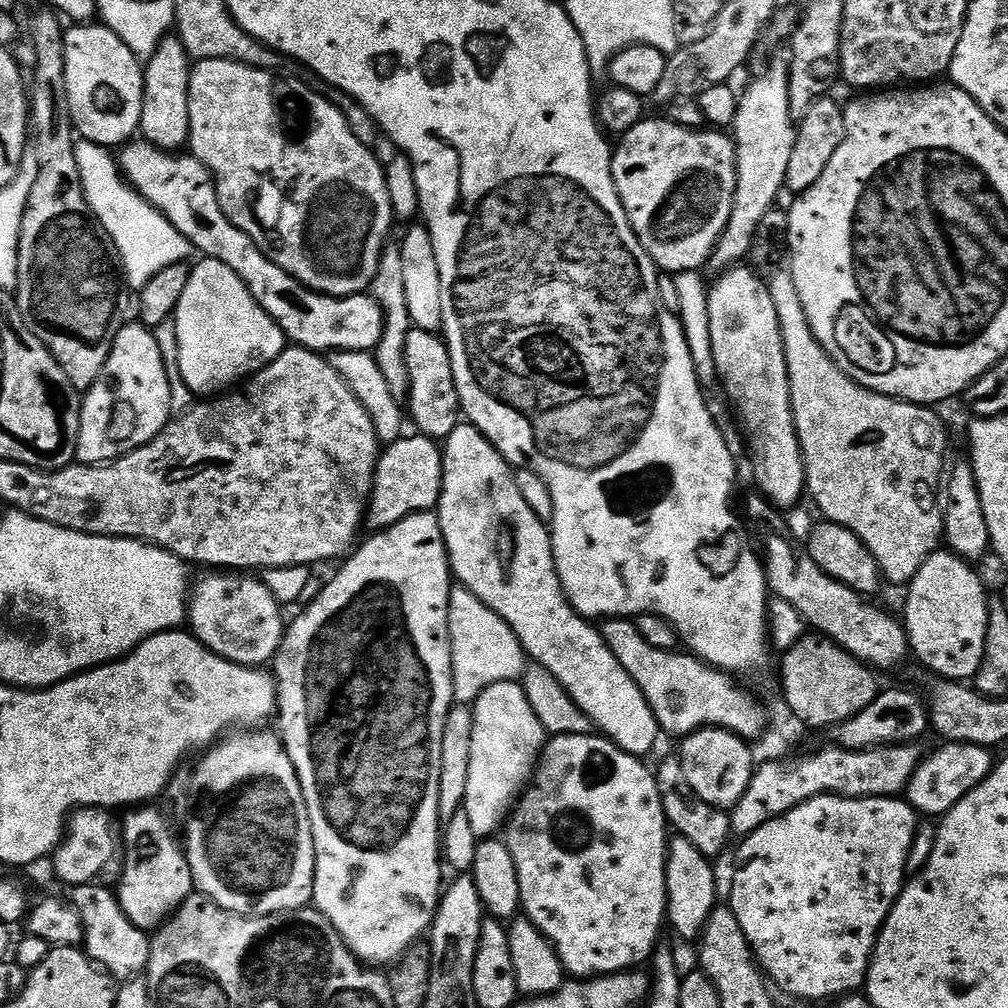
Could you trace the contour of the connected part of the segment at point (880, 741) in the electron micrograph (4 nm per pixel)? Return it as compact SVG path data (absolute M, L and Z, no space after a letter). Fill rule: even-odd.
M888 688L885 692L883 689L874 698L874 702L870 702L870 706L866 706L866 710L854 714L854 718L831 729L830 736L836 739L833 741L838 742L839 747L850 750L866 750L867 748L883 748L889 744L910 744L919 741L921 739L919 736L924 731L928 732L929 728L929 705L918 693L911 692L908 688Z

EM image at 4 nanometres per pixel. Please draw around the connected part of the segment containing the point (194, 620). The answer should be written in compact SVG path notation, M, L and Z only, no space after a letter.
M208 574L205 580L195 581L190 592L190 603L186 613L191 635L195 636L209 652L222 657L232 664L243 664L246 668L264 666L264 663L275 661L276 651L284 641L286 619L282 613L282 605L276 601L274 594L264 585L263 579L252 574Z

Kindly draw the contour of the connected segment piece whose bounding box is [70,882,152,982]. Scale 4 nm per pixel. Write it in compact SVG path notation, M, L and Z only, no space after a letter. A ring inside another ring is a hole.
M100 882L82 884L71 889L71 903L84 923L82 947L95 964L120 982L139 977L147 969L152 941L149 933L140 929L126 916L117 900L117 893L103 888Z

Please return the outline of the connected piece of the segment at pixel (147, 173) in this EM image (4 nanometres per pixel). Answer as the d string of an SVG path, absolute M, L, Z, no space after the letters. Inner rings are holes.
M147 142L136 143L129 143L121 151L125 152L119 153L118 163L124 179L147 204L154 205L157 212L161 212L185 236L195 251L197 248L201 252L199 254L201 257L217 260L230 266L230 270L234 270L234 274L242 278L242 282L250 290L258 306L266 310L266 314L283 330L285 337L295 347L308 348L312 352L321 354L331 354L334 352L372 352L378 346L384 329L384 315L371 295L324 296L320 292L312 292L303 284L299 284L293 276L286 274L286 270L282 270L282 266L270 262L266 254L258 250L258 246L246 233L238 230L238 226L234 226L226 219L216 193L216 185L203 162L191 154L180 156L184 154L173 154L163 148L155 148Z

